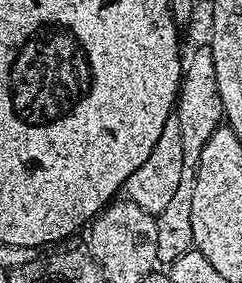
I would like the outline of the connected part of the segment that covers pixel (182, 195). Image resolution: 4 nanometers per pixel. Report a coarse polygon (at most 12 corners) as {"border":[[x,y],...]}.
{"border":[[212,51],[185,58],[176,114],[184,169],[156,216],[158,265],[195,248],[195,169],[223,124]]}

